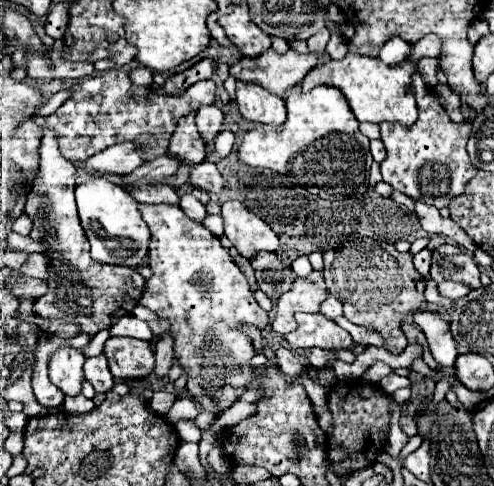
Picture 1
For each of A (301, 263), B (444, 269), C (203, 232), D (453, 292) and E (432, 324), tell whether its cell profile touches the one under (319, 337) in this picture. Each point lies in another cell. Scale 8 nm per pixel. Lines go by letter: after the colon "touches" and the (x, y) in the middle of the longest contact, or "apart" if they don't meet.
A: apart
B: apart
C: apart
D: apart
E: apart

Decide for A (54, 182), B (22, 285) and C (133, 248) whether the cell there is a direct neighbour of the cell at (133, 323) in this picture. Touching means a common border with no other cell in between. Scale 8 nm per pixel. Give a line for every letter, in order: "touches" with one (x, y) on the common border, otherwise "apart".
A: touches (120, 318)
B: apart
C: apart

